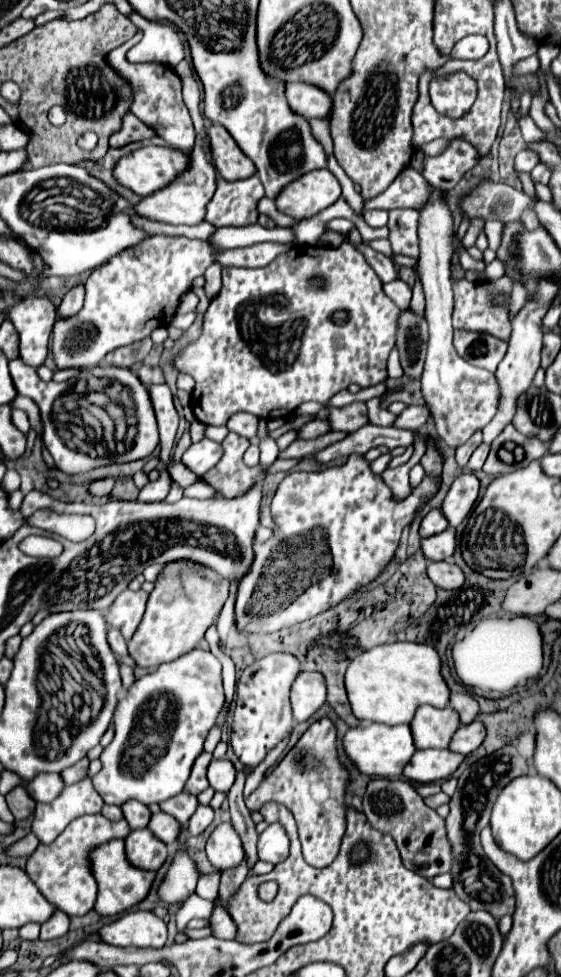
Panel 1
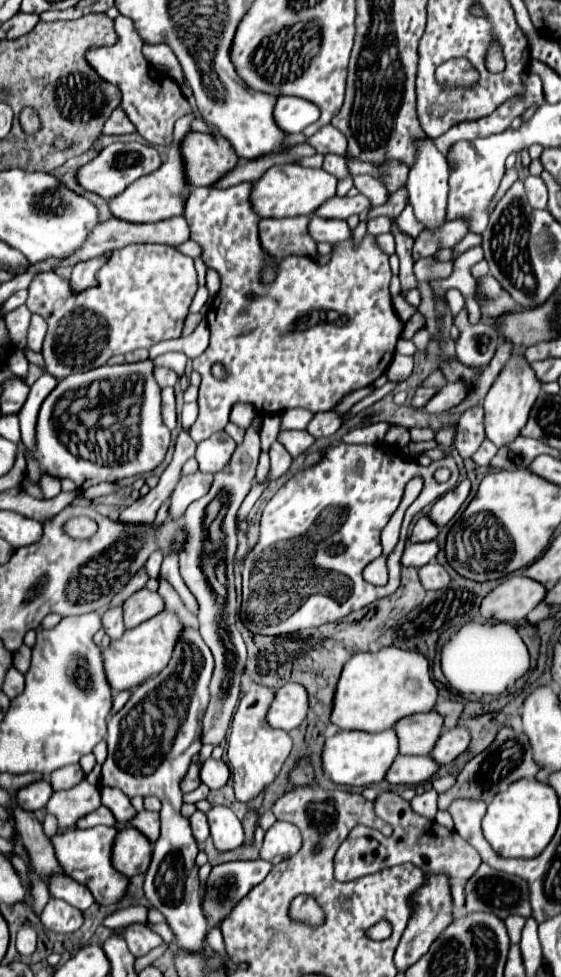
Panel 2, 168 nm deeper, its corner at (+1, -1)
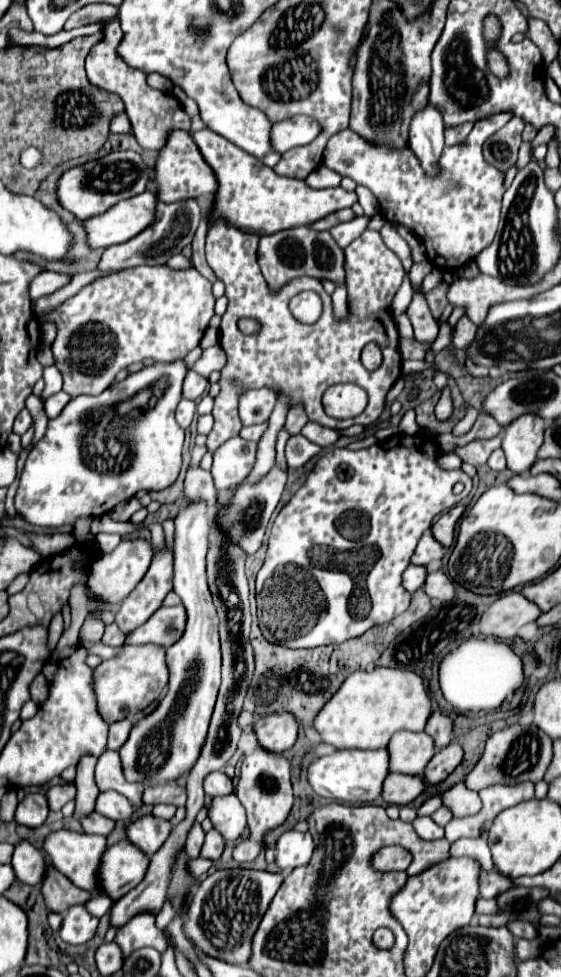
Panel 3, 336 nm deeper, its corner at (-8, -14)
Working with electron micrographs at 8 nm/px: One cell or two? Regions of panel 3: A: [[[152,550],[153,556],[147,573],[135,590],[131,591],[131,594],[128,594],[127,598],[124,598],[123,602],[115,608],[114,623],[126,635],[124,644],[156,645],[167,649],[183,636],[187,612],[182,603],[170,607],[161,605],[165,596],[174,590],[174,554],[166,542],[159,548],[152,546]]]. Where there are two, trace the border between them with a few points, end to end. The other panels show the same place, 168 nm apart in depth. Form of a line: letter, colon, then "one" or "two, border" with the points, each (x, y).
A: two, border (161, 606), (143, 623), (126, 635)

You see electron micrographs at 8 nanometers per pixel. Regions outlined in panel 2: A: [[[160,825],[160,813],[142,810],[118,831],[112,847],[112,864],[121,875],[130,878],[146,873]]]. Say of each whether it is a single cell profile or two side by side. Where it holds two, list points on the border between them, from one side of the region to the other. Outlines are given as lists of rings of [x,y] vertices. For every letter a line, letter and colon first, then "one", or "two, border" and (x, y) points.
A: two, border (128, 824), (131, 824), (140, 831), (152, 844)

